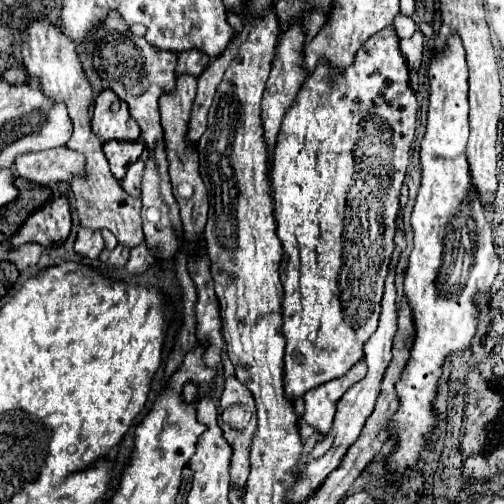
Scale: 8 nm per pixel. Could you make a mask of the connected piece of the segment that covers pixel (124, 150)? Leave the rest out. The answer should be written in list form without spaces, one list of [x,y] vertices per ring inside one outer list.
[[[110,140],[108,144],[104,144],[104,154],[108,158],[110,170],[116,180],[124,178],[128,166],[132,162],[136,162],[142,152],[144,152],[144,144],[140,140],[132,142],[132,144],[120,144],[116,140]]]

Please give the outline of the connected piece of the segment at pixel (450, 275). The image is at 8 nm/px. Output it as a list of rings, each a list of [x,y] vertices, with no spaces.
[[[452,34],[446,38],[446,46],[442,52],[434,52],[428,68],[430,78],[430,106],[428,106],[428,124],[426,136],[420,148],[420,164],[422,164],[422,184],[412,210],[412,230],[414,230],[414,248],[410,252],[410,262],[404,278],[404,294],[414,310],[416,320],[416,342],[410,352],[408,368],[396,384],[396,392],[400,396],[400,412],[392,416],[392,436],[396,436],[396,450],[388,460],[390,470],[406,470],[408,466],[418,462],[418,456],[426,448],[426,440],[436,424],[432,402],[436,398],[436,386],[442,376],[444,358],[458,350],[468,348],[470,340],[476,332],[478,308],[474,306],[474,296],[478,292],[486,292],[498,274],[498,254],[494,250],[494,230],[490,220],[486,218],[484,204],[480,200],[478,190],[472,184],[470,166],[466,158],[466,142],[468,142],[468,66],[466,52],[460,42],[460,36]]]

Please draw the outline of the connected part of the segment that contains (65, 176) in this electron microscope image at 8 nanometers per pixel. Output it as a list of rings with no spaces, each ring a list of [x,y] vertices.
[[[52,148],[52,150],[42,150],[42,152],[26,152],[16,156],[16,174],[28,182],[34,182],[38,186],[50,186],[60,184],[60,182],[70,182],[74,176],[84,176],[84,156],[76,150],[70,148]]]

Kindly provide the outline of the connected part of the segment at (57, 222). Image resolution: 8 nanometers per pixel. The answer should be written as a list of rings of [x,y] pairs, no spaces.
[[[64,196],[38,208],[12,236],[12,248],[36,242],[42,248],[58,248],[70,234],[70,204]]]

